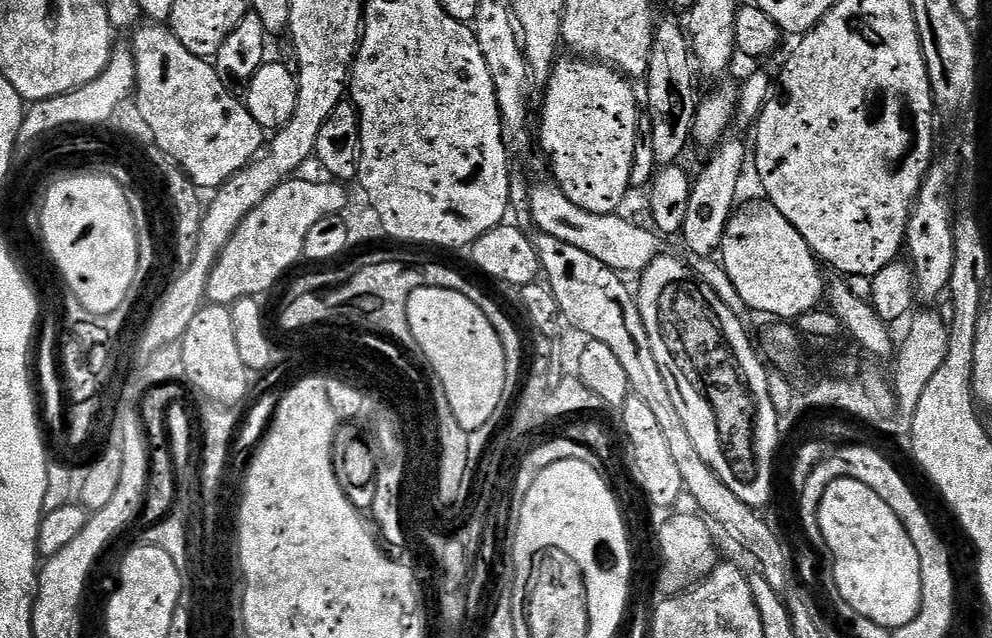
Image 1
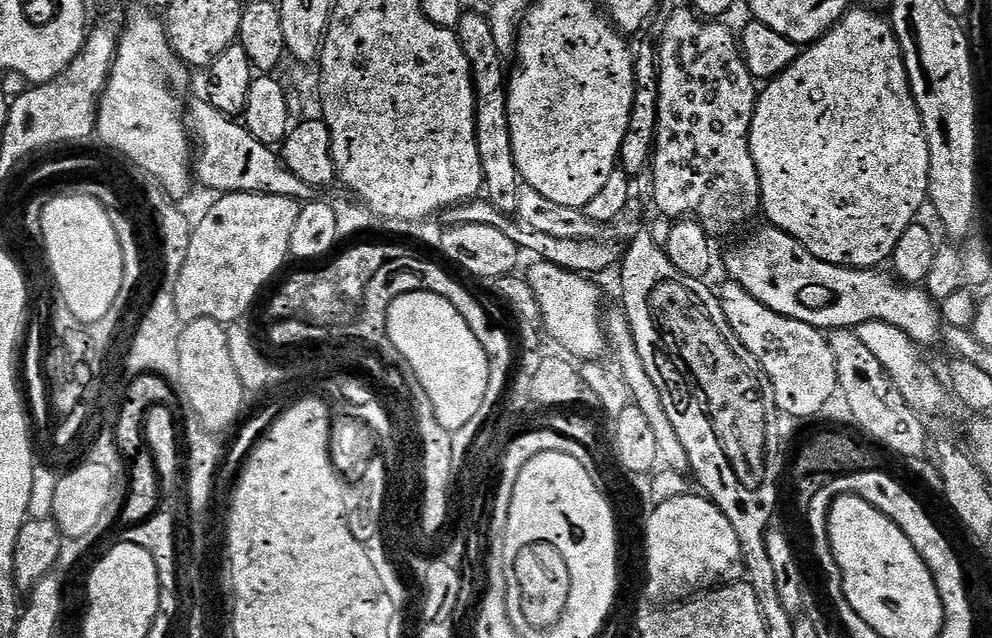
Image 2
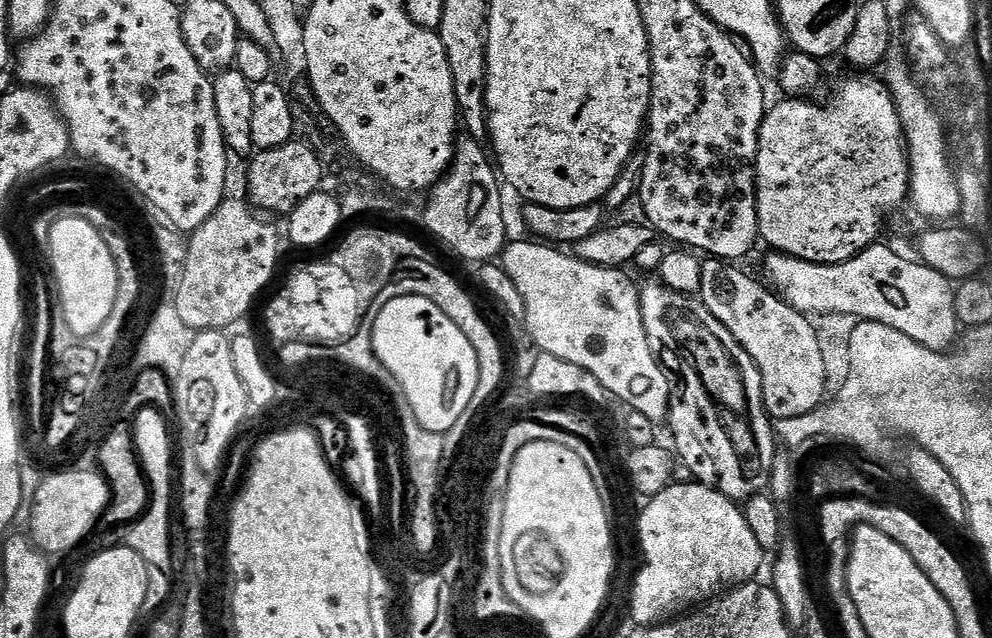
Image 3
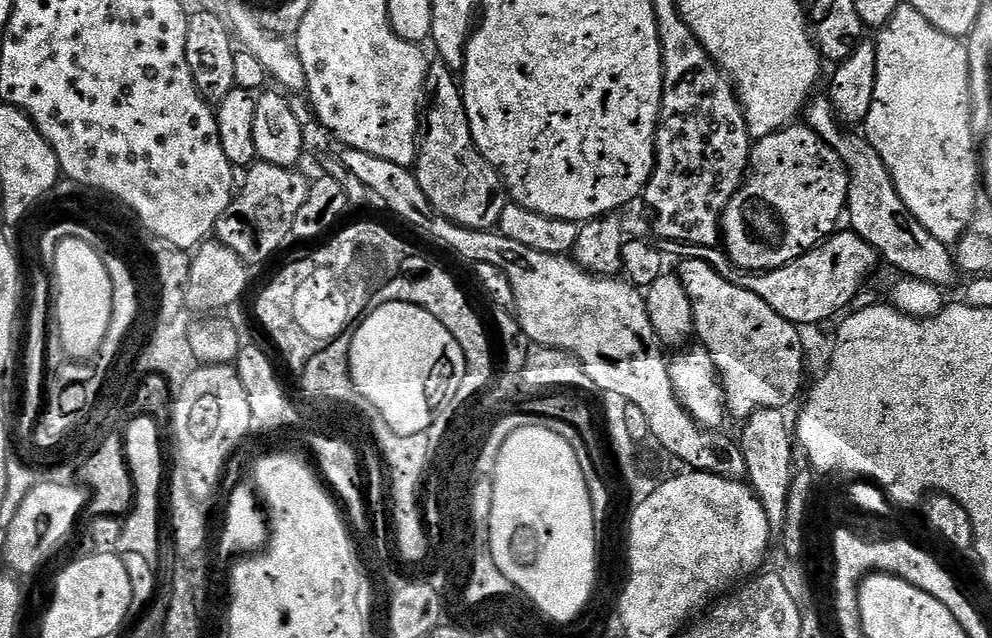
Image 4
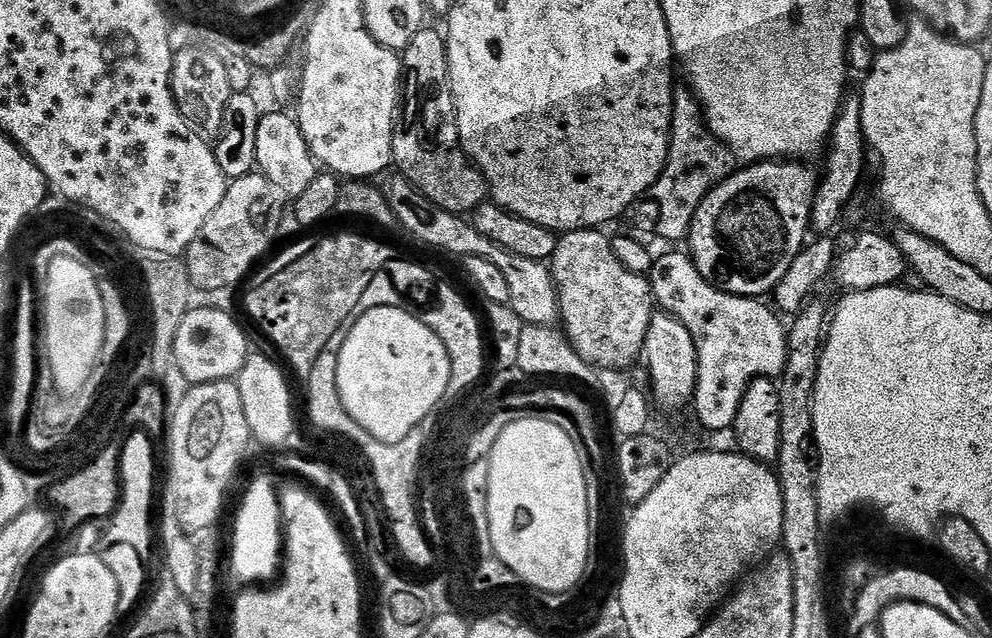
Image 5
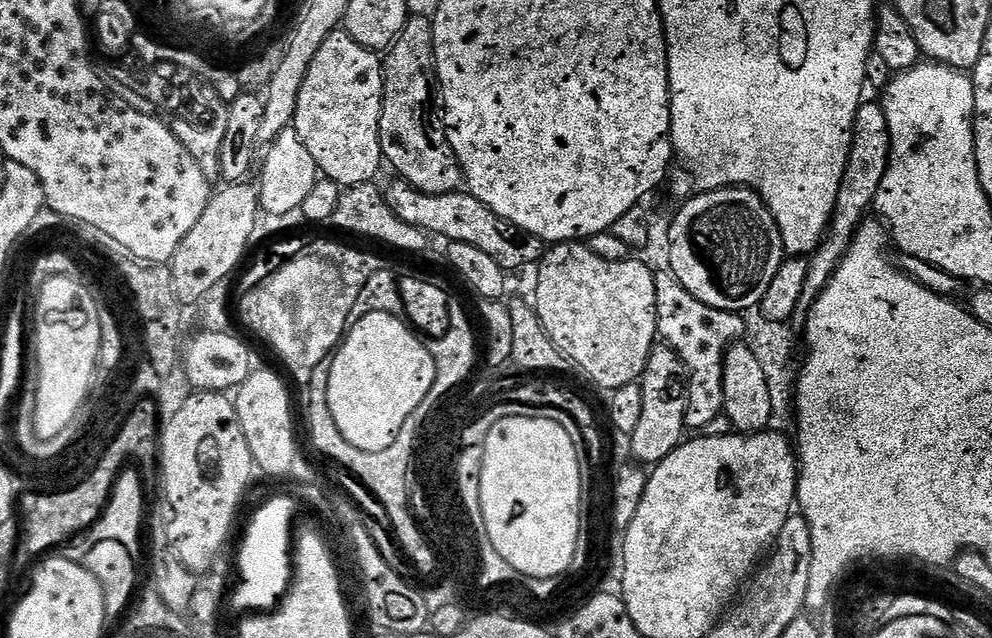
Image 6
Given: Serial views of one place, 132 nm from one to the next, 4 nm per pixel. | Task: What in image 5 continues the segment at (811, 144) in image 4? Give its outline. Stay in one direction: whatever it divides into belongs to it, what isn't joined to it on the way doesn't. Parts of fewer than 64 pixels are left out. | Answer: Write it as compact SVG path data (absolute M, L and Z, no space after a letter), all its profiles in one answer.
M792 158L785 160L762 160L758 164L749 164L741 167L741 172L740 169L733 171L732 175L727 176L717 188L710 190L710 194L704 199L702 206L698 206L698 210L694 214L694 222L690 226L686 241L686 248L691 255L694 266L698 270L698 274L702 274L702 278L706 278L706 282L710 282L715 288L720 288L723 292L729 292L735 296L751 296L753 298L767 297L767 292L769 295L775 289L776 283L786 274L786 270L790 270L794 258L798 255L801 248L805 247L804 231L807 233L810 228L809 220L817 192L818 176L815 176L804 164L807 163L797 162Z

